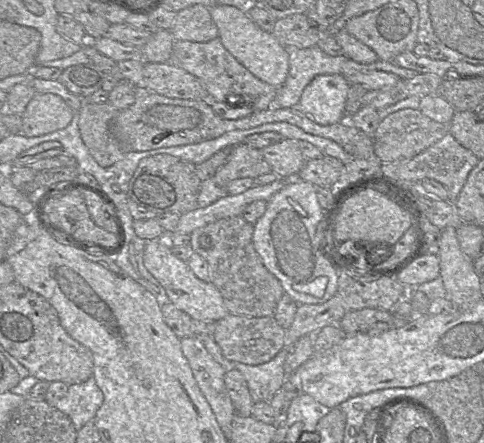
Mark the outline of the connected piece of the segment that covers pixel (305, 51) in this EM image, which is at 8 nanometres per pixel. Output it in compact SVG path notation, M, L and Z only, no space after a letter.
M317 45L309 48L297 48L295 46L286 46L285 48L289 55L289 70L284 84L278 88L274 104L275 106L283 108L298 107L305 87L318 75L340 74L343 76L349 76L358 72L380 70L393 73L399 76L400 79L410 79L419 74L414 70L400 67L392 61L383 61L378 59L376 62L366 64L355 62L344 55L331 56L323 52Z

